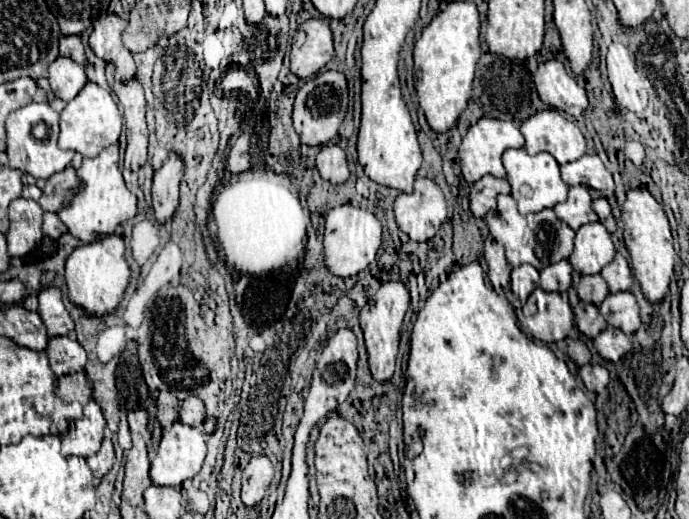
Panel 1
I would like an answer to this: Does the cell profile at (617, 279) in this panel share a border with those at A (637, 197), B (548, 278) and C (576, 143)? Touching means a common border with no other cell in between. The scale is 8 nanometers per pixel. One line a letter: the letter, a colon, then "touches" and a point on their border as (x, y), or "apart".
A: touches (631, 269)
B: apart
C: apart

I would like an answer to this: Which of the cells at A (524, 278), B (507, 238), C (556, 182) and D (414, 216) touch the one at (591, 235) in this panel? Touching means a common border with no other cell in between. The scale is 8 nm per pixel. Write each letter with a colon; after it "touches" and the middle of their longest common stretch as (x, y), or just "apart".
A: apart
B: touches (572, 245)
C: apart
D: apart

